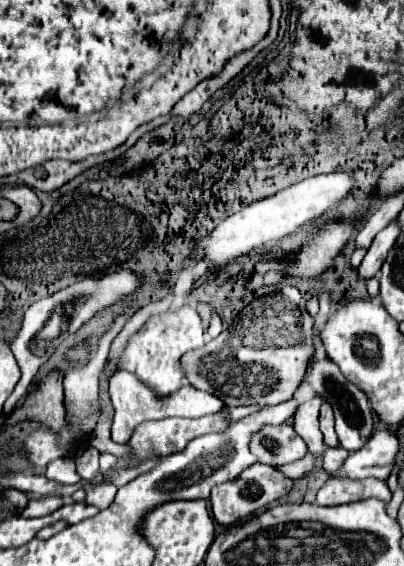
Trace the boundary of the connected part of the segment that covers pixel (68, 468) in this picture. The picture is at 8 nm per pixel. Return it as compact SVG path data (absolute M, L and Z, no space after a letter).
M59 458L59 460L51 462L51 464L47 466L45 476L47 476L49 480L59 482L59 484L77 484L77 482L81 482L81 478L79 478L77 472L75 472L75 462L73 462L73 458Z

